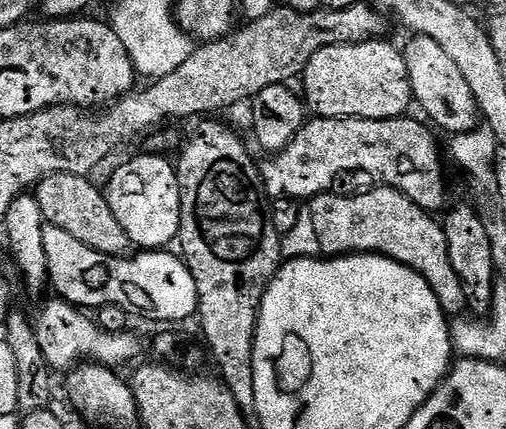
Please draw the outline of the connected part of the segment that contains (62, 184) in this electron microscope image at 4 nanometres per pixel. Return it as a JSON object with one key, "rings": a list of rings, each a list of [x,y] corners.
{"rings":[[[48,175],[35,184],[34,194],[42,213],[44,222],[49,227],[57,227],[82,241],[82,245],[90,245],[90,249],[101,251],[117,257],[129,250],[130,244],[122,225],[118,225],[118,217],[108,204],[107,194],[92,184],[91,178],[82,175]]]}

